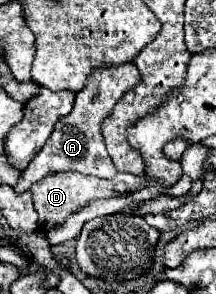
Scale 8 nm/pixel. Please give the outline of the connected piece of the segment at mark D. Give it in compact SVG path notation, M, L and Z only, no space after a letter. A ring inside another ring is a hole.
M67 171L67 173L49 175L41 183L35 183L31 187L31 193L33 193L35 209L39 213L39 223L41 223L39 229L43 233L49 233L55 227L61 227L69 219L69 215L73 215L79 209L83 209L85 205L89 205L89 201L107 199L107 197L121 197L125 193L147 189L147 187L155 187L159 191L165 191L167 189L157 179L141 179L141 177L135 177L135 175L129 175L129 173L117 173L113 179L99 179L99 177L91 177L91 175L81 175L81 173L75 173L75 171Z

